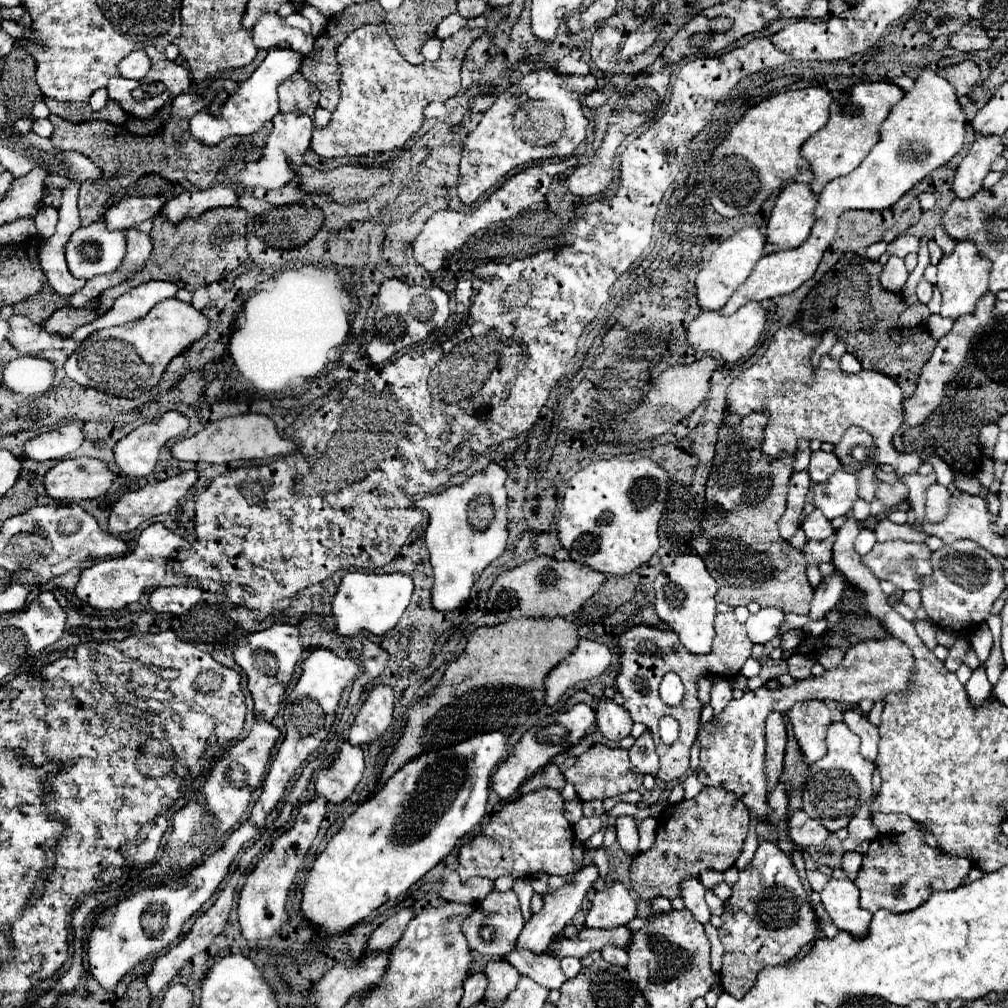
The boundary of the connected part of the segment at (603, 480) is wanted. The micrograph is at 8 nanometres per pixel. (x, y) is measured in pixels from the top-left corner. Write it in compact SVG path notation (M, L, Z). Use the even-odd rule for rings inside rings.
M650 458L634 462L600 460L566 482L556 532L570 560L602 574L624 576L648 562L658 550L658 524L666 510L668 474Z

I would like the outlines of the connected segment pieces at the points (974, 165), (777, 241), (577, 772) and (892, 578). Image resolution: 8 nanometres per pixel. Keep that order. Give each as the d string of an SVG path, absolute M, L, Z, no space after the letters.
M976 136L954 176L954 192L958 198L966 200L982 188L982 180L990 172L992 160L1002 154L1002 150L1004 142L1000 136Z
M788 184L766 222L766 254L798 248L812 230L814 208L816 194L808 184Z
M592 744L584 754L580 754L574 762L564 772L566 780L574 784L576 794L580 800L606 800L630 790L638 790L642 786L644 776L636 774L630 770L630 760L628 760L628 750L622 748L608 748L606 744Z
M890 540L876 544L862 564L874 572L878 580L888 580L900 590L920 590L930 584L930 550L924 544Z

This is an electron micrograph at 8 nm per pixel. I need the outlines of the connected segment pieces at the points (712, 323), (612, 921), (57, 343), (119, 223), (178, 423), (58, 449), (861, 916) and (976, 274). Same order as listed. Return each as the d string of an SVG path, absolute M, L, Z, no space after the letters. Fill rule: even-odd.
M758 302L744 304L736 314L722 316L720 312L702 312L694 322L688 324L686 330L686 342L696 352L714 352L718 354L726 364L734 364L738 358L742 358L746 352L754 348L754 344L760 338L760 332L766 322L766 312L760 308Z
M620 882L596 892L594 904L586 914L586 928L616 928L628 924L636 916L636 900Z
M10 316L10 332L8 342L20 354L36 354L48 348L74 348L72 338L64 338L54 332L46 332L42 324L34 324L26 316Z
M140 196L140 198L124 198L116 206L108 208L104 214L106 226L112 230L128 230L136 228L144 220L154 218L166 204L164 196Z
M166 412L164 416L160 416L158 420L152 420L152 422L146 422L142 424L140 428L132 430L128 436L124 436L116 446L114 446L114 458L116 458L116 464L120 466L120 470L132 478L142 478L142 476L148 476L154 466L156 466L156 460L158 460L158 454L160 454L160 448L172 440L172 438L178 438L182 436L184 432L188 430L188 418L180 412Z
M68 424L58 430L40 434L24 444L24 456L32 460L60 460L76 452L84 442L84 432L78 424Z
M830 878L826 888L822 890L822 904L832 918L832 922L852 934L854 938L864 938L868 934L868 928L864 926L866 922L866 910L860 908L858 904L858 888L850 880L836 880ZM864 930L864 934L860 934Z
M960 240L952 254L944 256L938 264L938 288L942 294L942 308L940 316L958 318L974 310L976 302L982 294L988 292L988 278L990 278L990 260L978 252L978 248L970 240Z

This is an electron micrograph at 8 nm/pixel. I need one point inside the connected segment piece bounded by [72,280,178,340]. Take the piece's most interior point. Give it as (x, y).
(137, 303)

